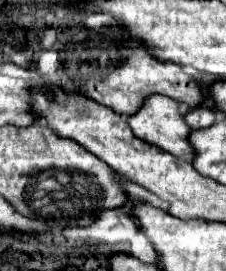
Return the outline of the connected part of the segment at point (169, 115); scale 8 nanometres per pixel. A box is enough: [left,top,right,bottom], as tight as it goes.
[128,94,194,162]

